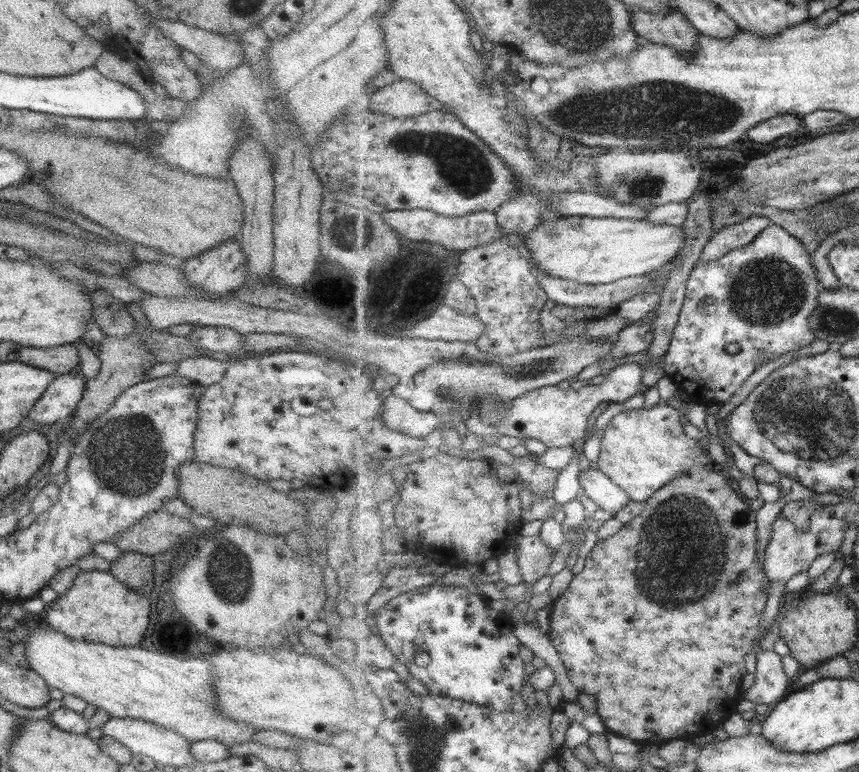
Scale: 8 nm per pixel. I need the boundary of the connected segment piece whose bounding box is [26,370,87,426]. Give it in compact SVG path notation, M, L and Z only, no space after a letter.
M76 370L56 375L26 418L43 426L68 420L77 408L86 382Z

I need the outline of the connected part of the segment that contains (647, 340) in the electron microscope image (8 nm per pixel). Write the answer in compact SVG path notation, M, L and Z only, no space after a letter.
M657 309L643 320L625 327L616 340L616 348L611 350L610 354L604 360L613 360L616 358L625 358L637 352L649 350L654 341L654 320L658 317Z

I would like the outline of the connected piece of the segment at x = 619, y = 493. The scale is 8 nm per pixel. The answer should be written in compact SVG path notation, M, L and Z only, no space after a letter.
M599 470L585 471L580 474L582 493L594 501L601 510L617 514L627 506L632 498L610 476Z

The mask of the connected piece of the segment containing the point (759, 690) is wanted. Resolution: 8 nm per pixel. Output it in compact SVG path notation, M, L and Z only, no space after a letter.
M772 650L757 653L756 681L743 698L755 704L766 704L773 707L787 695L787 688L792 679L785 676L781 656Z

